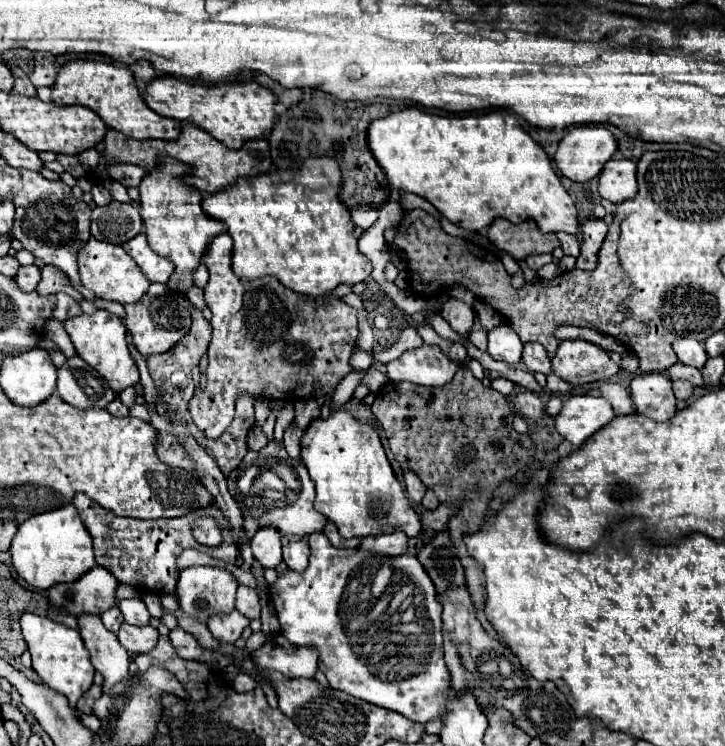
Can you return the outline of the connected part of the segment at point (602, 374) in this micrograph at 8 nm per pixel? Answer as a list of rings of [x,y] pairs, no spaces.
[[[563,340],[551,362],[553,372],[573,386],[607,380],[619,372],[609,354],[587,340]]]

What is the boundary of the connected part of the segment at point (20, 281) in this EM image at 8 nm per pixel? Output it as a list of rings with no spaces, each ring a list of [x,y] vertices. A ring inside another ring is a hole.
[[[23,266],[23,268],[19,268],[15,282],[23,292],[31,292],[31,290],[35,290],[39,278],[41,278],[41,270],[37,266]]]

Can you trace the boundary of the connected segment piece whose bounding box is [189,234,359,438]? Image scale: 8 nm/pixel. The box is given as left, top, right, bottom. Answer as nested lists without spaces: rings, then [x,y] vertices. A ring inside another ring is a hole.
[[[223,234],[211,242],[207,248],[207,256],[203,258],[205,266],[209,268],[209,284],[205,286],[205,302],[213,312],[213,338],[209,342],[207,352],[207,384],[203,390],[197,390],[189,402],[189,414],[195,426],[207,438],[219,438],[229,424],[233,422],[235,414],[235,400],[241,394],[251,398],[267,398],[267,400],[283,400],[283,402],[297,402],[307,400],[313,396],[315,388],[321,386],[325,394],[331,394],[337,384],[351,372],[357,372],[351,366],[353,350],[357,348],[359,338],[359,320],[357,310],[341,302],[341,298],[317,298],[311,300],[303,294],[297,294],[285,288],[277,278],[263,276],[257,280],[243,280],[237,278],[231,270],[231,250],[233,240]]]

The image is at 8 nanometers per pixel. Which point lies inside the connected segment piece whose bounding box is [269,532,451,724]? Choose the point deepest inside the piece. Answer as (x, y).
(329, 607)

